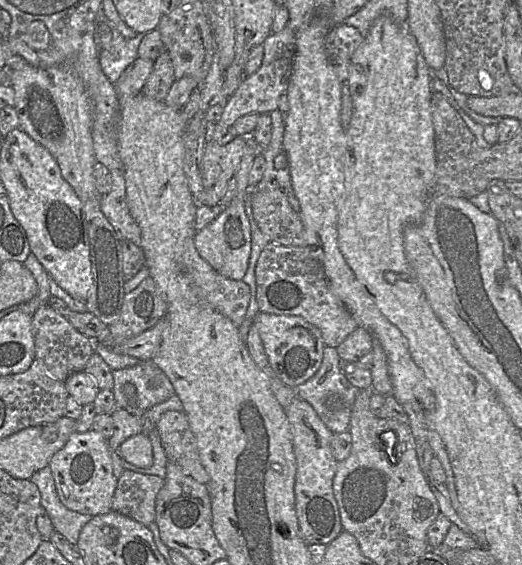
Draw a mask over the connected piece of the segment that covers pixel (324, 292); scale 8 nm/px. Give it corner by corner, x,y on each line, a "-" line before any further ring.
269,242
257,260
255,281
259,312
304,318
320,330
325,346
337,348
358,327
343,302
331,291
314,247

